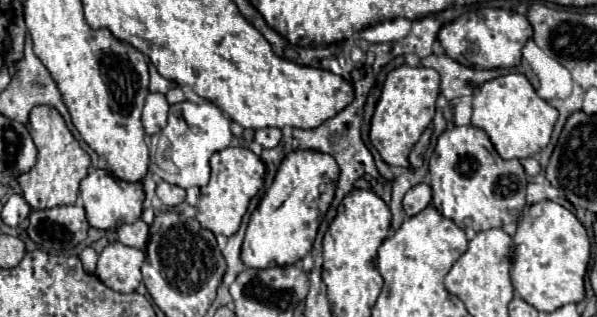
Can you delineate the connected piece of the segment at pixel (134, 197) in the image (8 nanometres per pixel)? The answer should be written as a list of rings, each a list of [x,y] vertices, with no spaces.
[[[97,168],[81,180],[81,198],[85,202],[87,220],[93,228],[115,230],[121,222],[139,220],[145,202],[145,190],[141,182],[125,182],[121,178],[115,178],[107,168]]]

